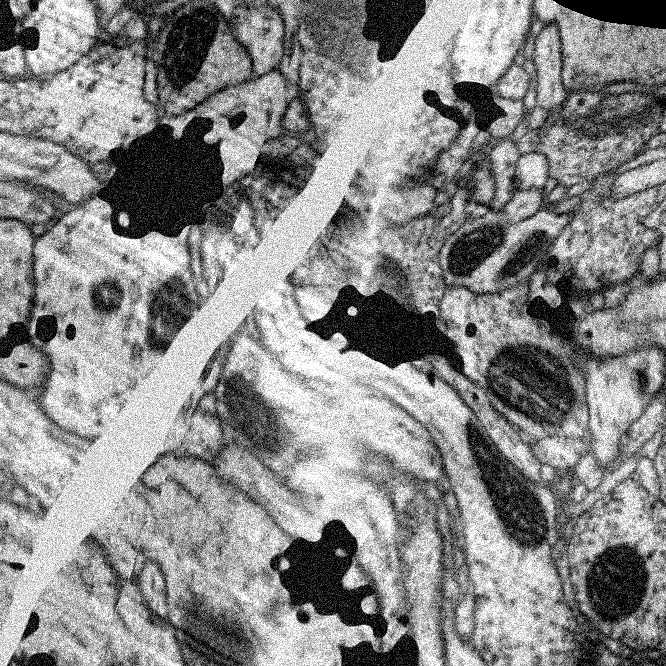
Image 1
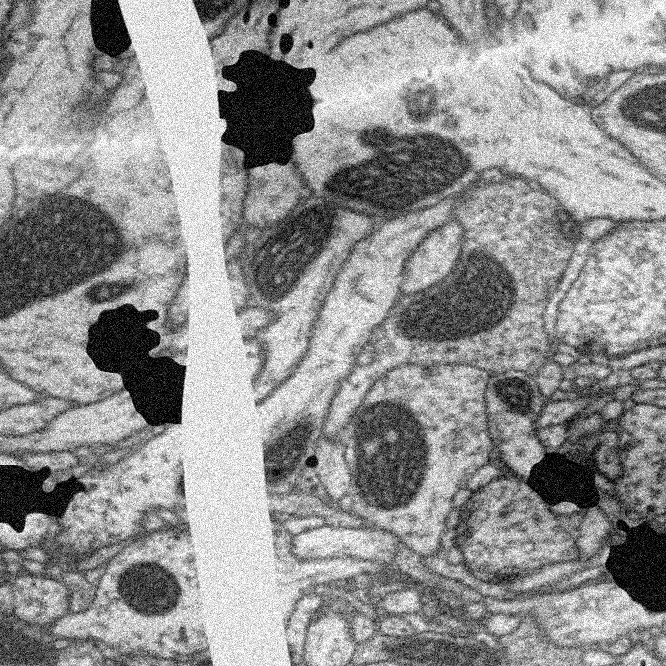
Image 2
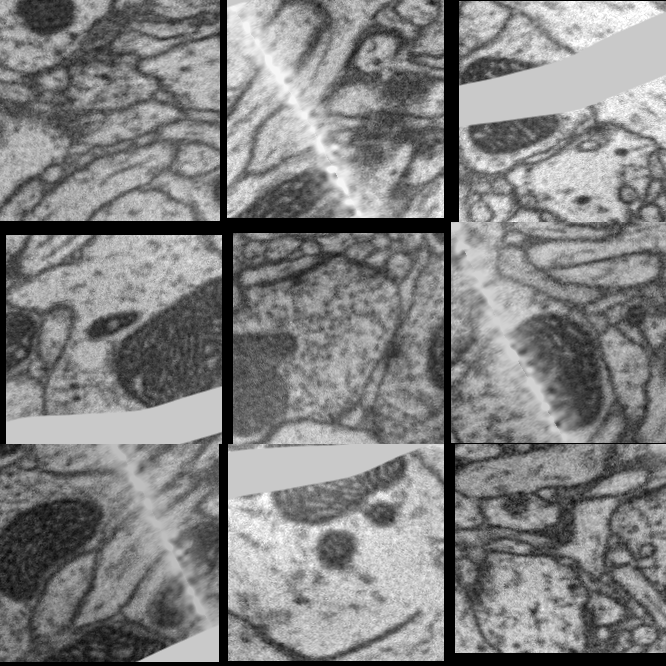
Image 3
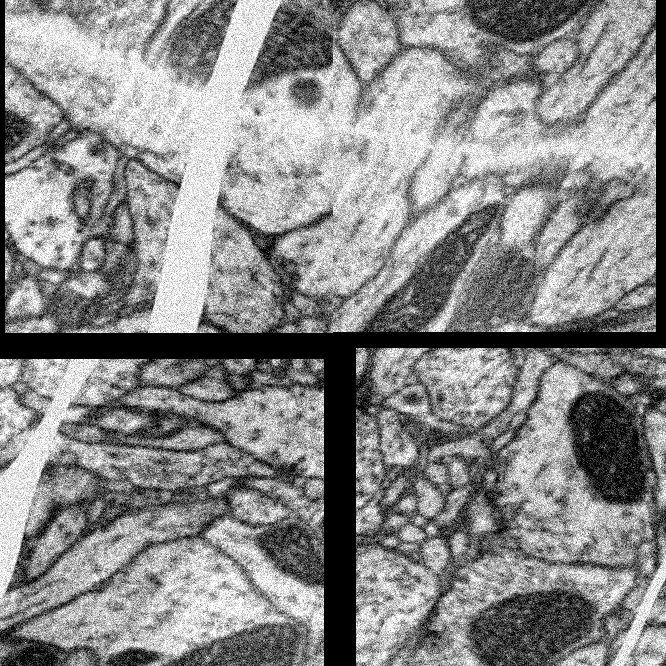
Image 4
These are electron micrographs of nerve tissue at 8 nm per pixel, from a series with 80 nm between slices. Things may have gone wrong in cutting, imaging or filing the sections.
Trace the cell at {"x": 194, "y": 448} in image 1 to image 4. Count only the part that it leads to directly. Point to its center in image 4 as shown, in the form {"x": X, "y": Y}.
{"x": 368, "y": 36}

